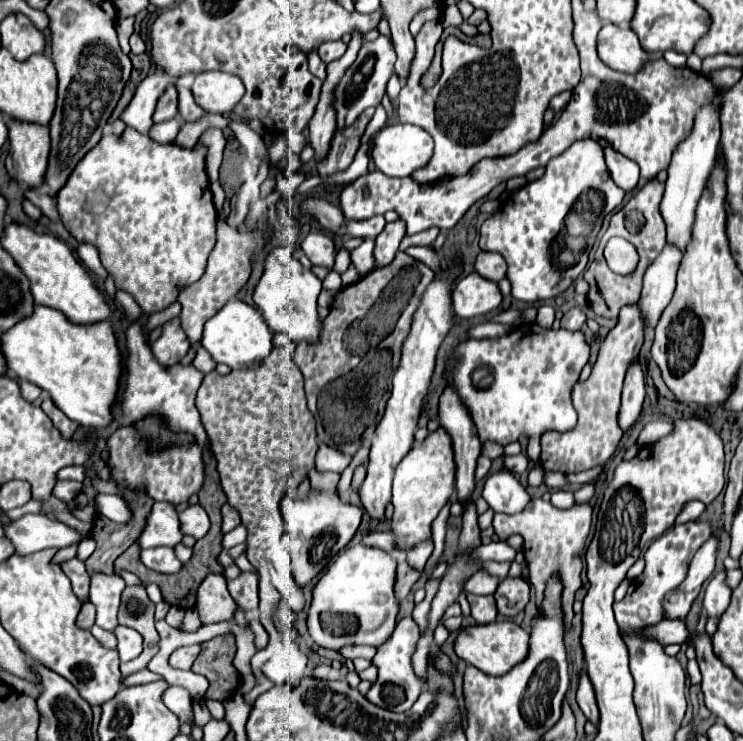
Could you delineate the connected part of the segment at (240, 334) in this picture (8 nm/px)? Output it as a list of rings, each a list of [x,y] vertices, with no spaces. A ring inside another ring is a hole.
[[[231,299],[205,323],[201,345],[209,351],[215,363],[225,363],[231,369],[239,369],[261,363],[261,359],[265,359],[273,349],[273,335],[255,307],[239,299]]]

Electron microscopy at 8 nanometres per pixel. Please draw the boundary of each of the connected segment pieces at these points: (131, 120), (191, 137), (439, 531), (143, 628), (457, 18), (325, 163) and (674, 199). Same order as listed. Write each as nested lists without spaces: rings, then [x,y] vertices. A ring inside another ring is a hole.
[[[161,71],[145,77],[119,119],[139,133],[149,133],[149,129],[153,127],[151,115],[155,111],[155,103],[161,97],[161,91],[165,91],[165,87],[171,83],[175,83],[175,79],[169,79],[169,75],[161,75]]]
[[[207,115],[197,121],[185,121],[175,137],[175,143],[183,145],[183,147],[193,147],[203,131],[207,131],[209,127],[217,127],[217,125],[219,125],[217,115]]]
[[[451,500],[440,511],[437,519],[432,524],[432,540],[434,550],[429,560],[427,561],[424,570],[427,572],[428,578],[431,577],[435,566],[444,551],[444,540],[447,532],[447,519],[450,515]]]
[[[145,585],[125,587],[123,597],[121,597],[121,607],[119,607],[119,623],[139,631],[145,639],[145,649],[137,659],[121,665],[123,677],[145,669],[147,663],[151,661],[151,657],[157,653],[159,635],[153,625],[153,613],[155,613],[155,603],[147,597]]]
[[[453,5],[453,7],[447,7],[445,11],[443,11],[443,19],[441,19],[441,27],[445,29],[445,27],[449,27],[449,25],[453,25],[453,27],[459,27],[463,23],[463,17],[461,17],[461,13],[459,13],[459,9]]]
[[[369,107],[365,109],[353,125],[349,125],[345,131],[337,131],[335,137],[333,137],[333,143],[331,143],[331,151],[329,155],[319,161],[317,169],[319,169],[319,175],[321,177],[327,177],[331,173],[337,173],[337,171],[343,171],[351,165],[357,149],[359,149],[359,143],[361,143],[361,137],[365,133],[365,127],[367,123],[371,121],[375,109]]]
[[[711,101],[703,105],[693,121],[691,133],[675,147],[671,163],[669,163],[669,177],[665,185],[665,195],[661,201],[661,215],[667,223],[667,241],[677,243],[681,251],[685,251],[691,235],[691,225],[693,225],[693,211],[697,207],[697,199],[701,197],[701,191],[707,183],[709,171],[713,169],[717,147],[719,147],[719,103]]]

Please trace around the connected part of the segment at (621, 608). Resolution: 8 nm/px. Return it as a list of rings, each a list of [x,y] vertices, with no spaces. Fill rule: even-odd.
[[[689,521],[689,523],[675,525],[671,531],[667,531],[665,535],[661,535],[657,541],[651,543],[651,547],[645,553],[645,571],[637,579],[633,579],[623,601],[615,603],[615,619],[623,633],[641,631],[643,627],[663,621],[661,599],[665,597],[665,593],[669,593],[685,579],[689,561],[711,535],[713,535],[711,521],[699,521],[699,523]]]

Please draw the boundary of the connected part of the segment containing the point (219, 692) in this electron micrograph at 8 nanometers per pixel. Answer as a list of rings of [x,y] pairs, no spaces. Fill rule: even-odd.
[[[231,633],[201,643],[201,653],[191,669],[195,673],[205,675],[209,681],[205,699],[225,701],[237,691],[241,675],[239,671],[235,675],[233,657],[235,657],[235,637]]]

